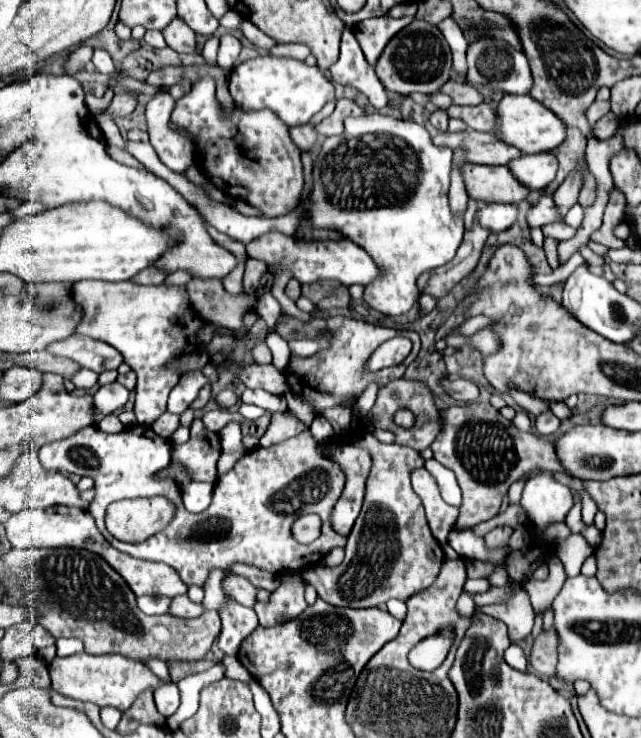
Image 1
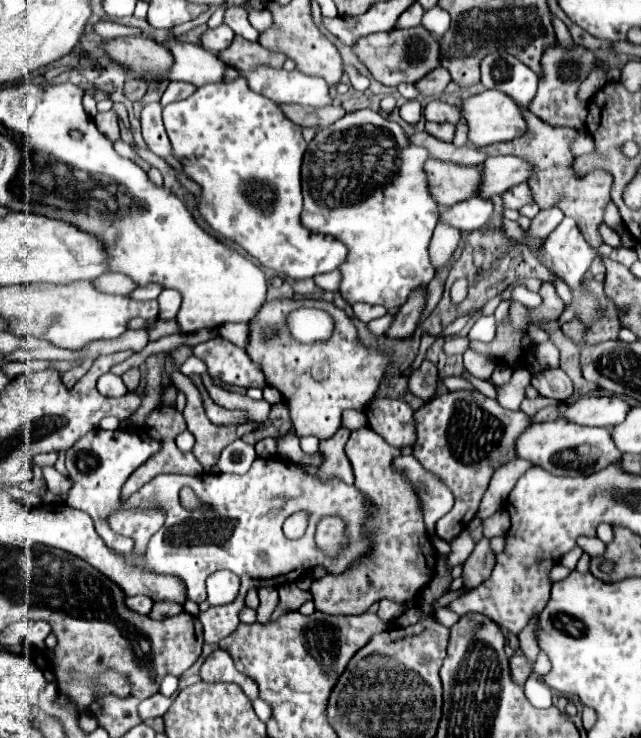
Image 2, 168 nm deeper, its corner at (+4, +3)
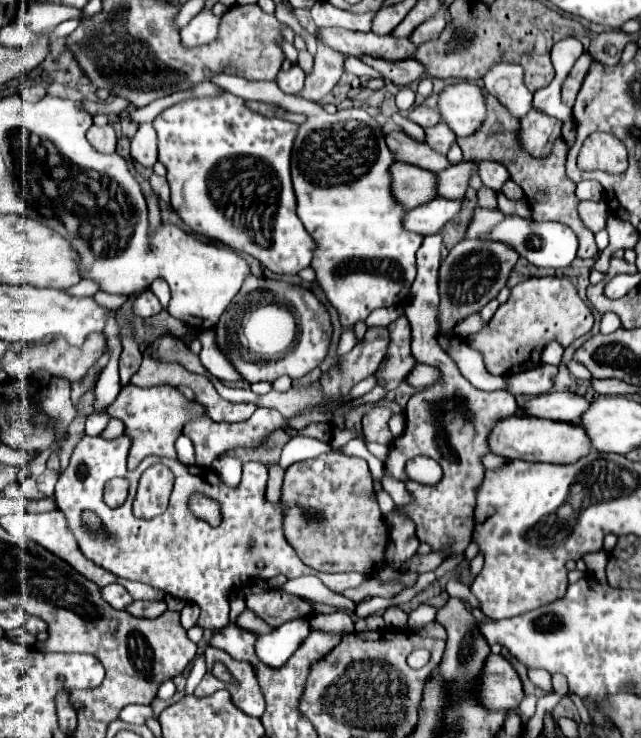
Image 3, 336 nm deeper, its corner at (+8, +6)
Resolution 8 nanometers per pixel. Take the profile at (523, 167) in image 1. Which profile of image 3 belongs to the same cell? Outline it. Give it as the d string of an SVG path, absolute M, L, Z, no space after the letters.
M464 161L454 167L446 167L436 173L436 193L444 199L462 199L468 187L470 171L476 169L470 161Z

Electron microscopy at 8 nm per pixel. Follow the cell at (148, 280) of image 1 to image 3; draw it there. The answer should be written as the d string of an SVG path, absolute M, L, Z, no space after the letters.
M84 279L78 285L66 289L66 293L72 295L72 297L92 297L96 291L98 291L96 283L94 281L84 281Z

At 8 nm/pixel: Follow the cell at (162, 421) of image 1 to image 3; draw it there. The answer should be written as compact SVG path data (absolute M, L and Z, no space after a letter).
M212 329L202 331L198 337L200 337L200 341L202 341L200 359L202 359L204 367L206 367L212 375L216 375L216 377L222 379L222 381L238 381L238 379L242 379L242 377L236 373L236 369L232 369L232 365L226 361L226 357L218 351Z

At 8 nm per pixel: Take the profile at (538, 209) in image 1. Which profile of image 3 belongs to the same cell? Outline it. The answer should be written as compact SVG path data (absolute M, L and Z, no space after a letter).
M472 161L478 169L478 175L482 179L482 183L494 191L502 189L504 181L510 177L508 171L504 169L504 165L496 163L496 161Z

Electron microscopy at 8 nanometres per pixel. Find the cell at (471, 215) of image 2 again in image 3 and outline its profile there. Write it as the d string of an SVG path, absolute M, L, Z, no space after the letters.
M436 197L436 201L428 201L412 211L406 211L402 225L406 231L432 235L438 233L444 227L444 223L450 221L458 211L460 211L460 201Z

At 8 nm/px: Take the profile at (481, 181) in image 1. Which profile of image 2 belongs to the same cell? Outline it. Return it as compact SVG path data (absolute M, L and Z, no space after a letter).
M430 158L426 164L426 172L432 196L436 196L440 210L446 210L480 194L484 172L482 166L460 166Z

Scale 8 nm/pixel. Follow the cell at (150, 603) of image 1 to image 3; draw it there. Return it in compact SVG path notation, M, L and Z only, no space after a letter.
M118 583L102 587L102 589L100 589L100 595L102 595L102 599L104 599L106 603L110 603L114 609L124 609L124 605L128 605L128 601L132 599L130 593L128 593L122 585L118 585Z

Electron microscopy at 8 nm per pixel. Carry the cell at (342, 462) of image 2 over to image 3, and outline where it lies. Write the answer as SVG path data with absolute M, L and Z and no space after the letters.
M328 453L290 465L284 475L280 505L282 505L282 511L286 513L282 521L286 541L294 547L302 563L306 563L308 567L320 573L356 571L356 573L362 573L364 577L372 577L386 565L384 551L390 541L388 527L386 527L384 515L378 509L372 479L368 473L368 464L364 459Z

